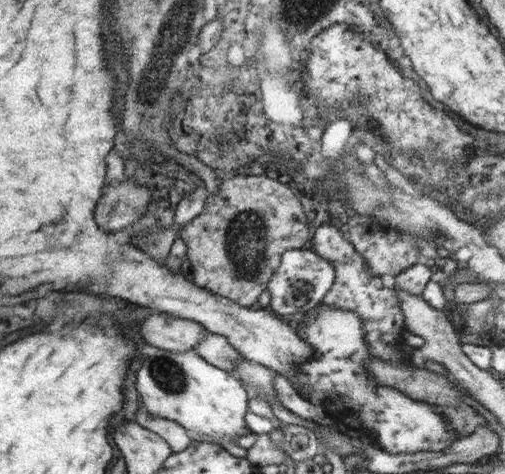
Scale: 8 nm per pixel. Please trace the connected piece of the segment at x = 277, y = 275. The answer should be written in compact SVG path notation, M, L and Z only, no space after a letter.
M290 249L281 256L280 266L273 272L267 290L270 294L272 313L283 316L302 316L315 308L330 290L335 279L334 267L315 252Z

